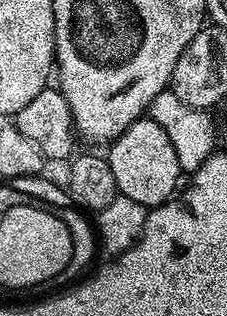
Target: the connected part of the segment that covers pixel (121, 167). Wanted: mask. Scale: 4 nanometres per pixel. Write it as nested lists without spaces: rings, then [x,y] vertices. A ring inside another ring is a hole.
[[[150,119],[134,121],[121,136],[110,142],[108,149],[111,150],[106,150],[105,156],[109,167],[113,167],[113,176],[117,179],[117,187],[122,196],[144,207],[165,205],[176,196],[181,177],[177,151],[169,135],[157,122]]]

